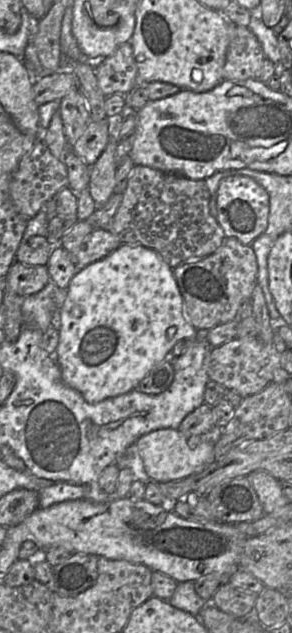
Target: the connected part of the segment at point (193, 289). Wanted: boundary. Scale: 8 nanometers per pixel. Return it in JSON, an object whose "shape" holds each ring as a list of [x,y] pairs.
{"shape":[[[225,237],[212,254],[198,260],[187,261],[173,269],[183,299],[184,313],[198,332],[236,319],[244,301],[250,300],[257,285],[258,263],[250,245],[242,244],[234,237]]]}

